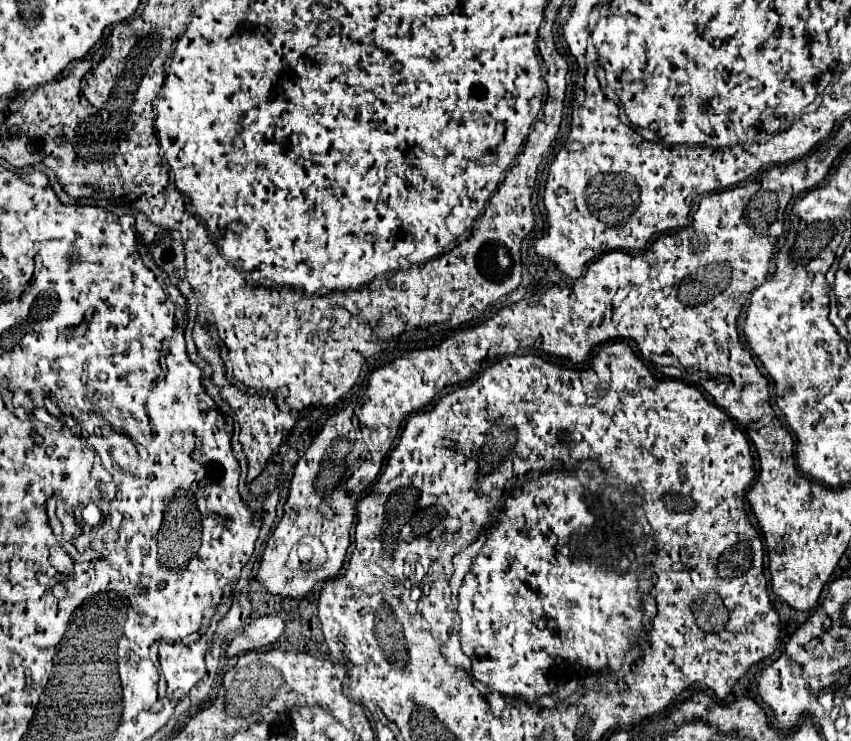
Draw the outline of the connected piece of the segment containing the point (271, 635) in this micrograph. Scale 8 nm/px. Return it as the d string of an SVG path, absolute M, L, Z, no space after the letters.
M261 616L249 626L245 626L245 634L253 650L265 648L273 644L285 630L285 622L279 616Z

